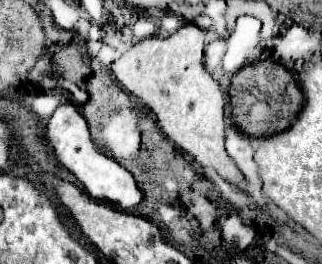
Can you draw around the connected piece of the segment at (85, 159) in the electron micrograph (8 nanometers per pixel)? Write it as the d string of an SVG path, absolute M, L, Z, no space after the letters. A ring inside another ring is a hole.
M62 102L54 110L46 126L46 138L54 146L60 164L64 164L84 184L84 188L92 198L110 202L114 208L128 210L128 212L142 202L142 192L136 180L132 178L132 174L126 168L122 168L118 162L114 162L114 158L110 158L108 154L104 154L92 144L86 120L80 116L80 112L74 108L72 102Z

